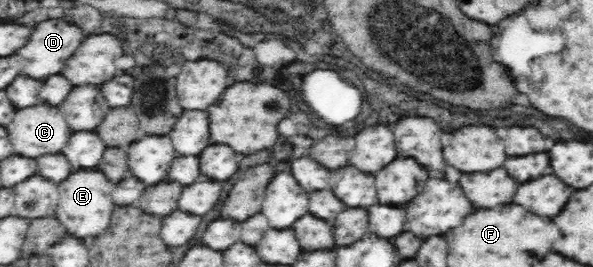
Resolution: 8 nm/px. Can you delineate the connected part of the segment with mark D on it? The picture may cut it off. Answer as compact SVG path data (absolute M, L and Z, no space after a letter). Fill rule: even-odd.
M49 19L37 25L25 47L17 51L23 73L33 79L43 79L65 69L65 61L77 51L83 41L83 31L67 25L61 19Z

